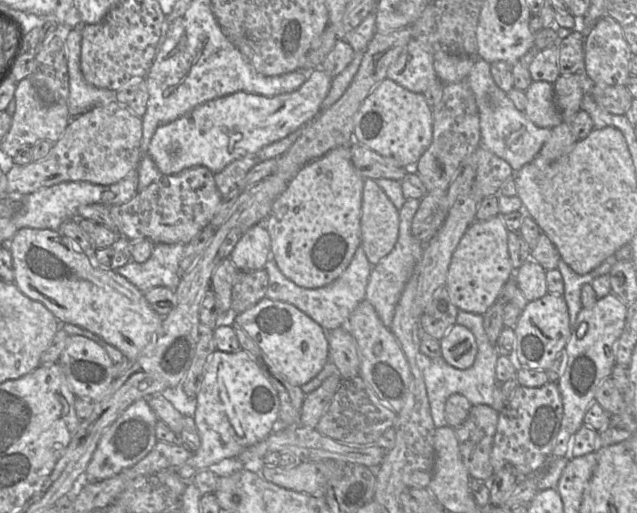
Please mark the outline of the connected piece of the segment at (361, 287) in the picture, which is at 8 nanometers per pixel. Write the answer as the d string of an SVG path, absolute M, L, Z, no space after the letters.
M360 244L346 270L336 280L322 288L306 289L297 286L280 271L271 257L266 262L264 270L269 277L266 298L294 305L325 331L330 331L346 326L352 312L365 299L372 267Z

